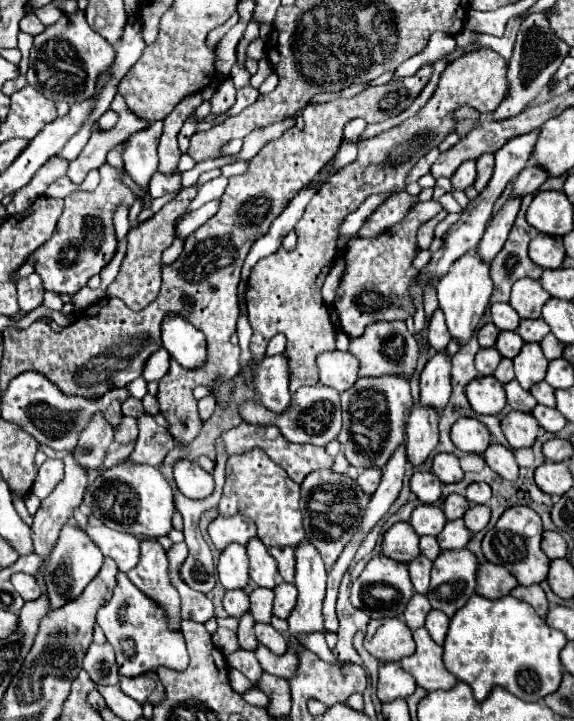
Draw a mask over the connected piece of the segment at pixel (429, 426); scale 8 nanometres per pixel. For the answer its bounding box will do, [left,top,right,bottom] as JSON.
[406,406,438,466]

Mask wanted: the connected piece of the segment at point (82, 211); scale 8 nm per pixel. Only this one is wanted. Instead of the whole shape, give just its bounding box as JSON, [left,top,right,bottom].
[28,164,134,296]

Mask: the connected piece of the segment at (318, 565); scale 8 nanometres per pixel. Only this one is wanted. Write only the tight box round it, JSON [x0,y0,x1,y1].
[288,542,326,644]

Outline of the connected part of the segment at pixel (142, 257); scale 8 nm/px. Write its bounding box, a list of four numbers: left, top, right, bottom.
[108,186,196,312]

